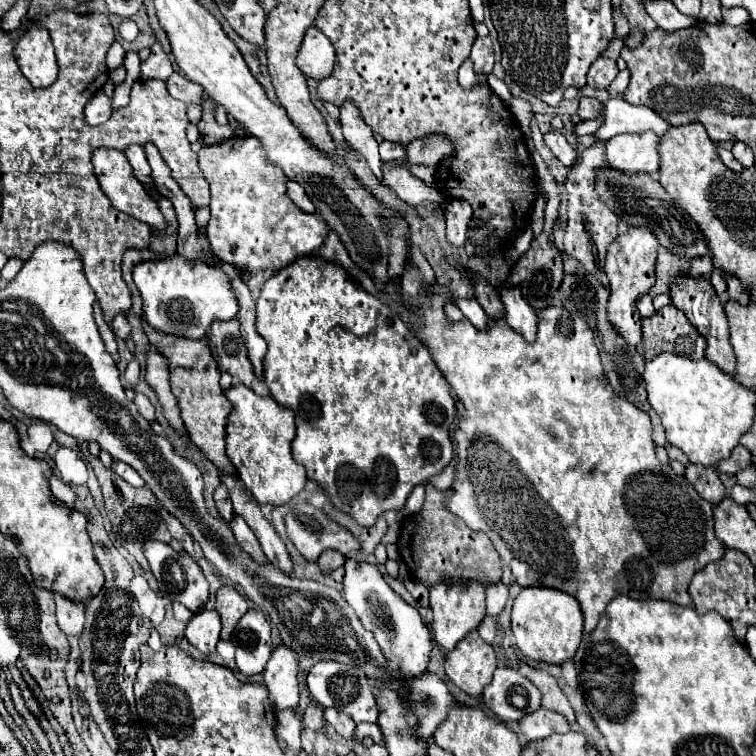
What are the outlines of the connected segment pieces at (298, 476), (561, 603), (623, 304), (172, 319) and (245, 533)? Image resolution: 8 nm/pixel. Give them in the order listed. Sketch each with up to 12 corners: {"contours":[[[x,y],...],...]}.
{"contours":[[[250,387],[226,391],[226,453],[260,505],[306,485],[294,413]],[[524,587],[512,605],[518,649],[560,665],[584,631],[576,597]],[[628,227],[606,251],[608,319],[638,345],[636,301],[656,281],[660,243]],[[198,259],[142,261],[146,321],[204,339],[240,311],[230,277]],[[234,515],[230,529],[236,543],[256,561],[266,563],[264,551],[248,523]]]}

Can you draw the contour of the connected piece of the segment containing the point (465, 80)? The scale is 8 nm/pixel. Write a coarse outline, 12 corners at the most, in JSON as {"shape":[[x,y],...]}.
{"shape":[[470,59],[458,69],[462,87],[488,85],[486,75],[472,69]]}

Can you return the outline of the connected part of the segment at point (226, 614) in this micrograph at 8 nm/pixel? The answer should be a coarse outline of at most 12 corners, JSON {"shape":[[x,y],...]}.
{"shape":[[220,587],[216,611],[228,639],[248,603],[234,587]]}

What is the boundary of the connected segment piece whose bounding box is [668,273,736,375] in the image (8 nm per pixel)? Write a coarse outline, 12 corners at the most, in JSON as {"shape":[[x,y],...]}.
{"shape":[[680,273],[672,305],[708,341],[706,359],[734,375],[728,321],[712,283]]}

